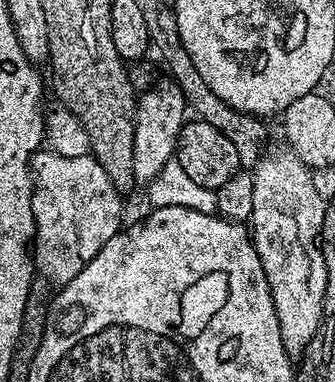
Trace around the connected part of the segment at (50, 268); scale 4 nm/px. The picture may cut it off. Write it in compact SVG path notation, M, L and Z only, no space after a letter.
M41 149L32 155L32 172L33 268L39 278L61 287L80 275L102 245L121 230L123 198L91 154L62 157Z

